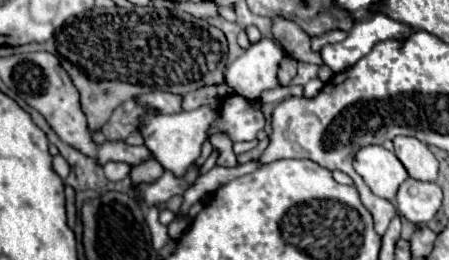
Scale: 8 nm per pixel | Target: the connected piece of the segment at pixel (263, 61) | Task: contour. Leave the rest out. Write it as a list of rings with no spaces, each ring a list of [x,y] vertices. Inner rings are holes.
[[[259,40],[227,66],[225,82],[237,94],[257,100],[261,92],[277,86],[277,68],[281,58],[283,50],[277,42]]]

